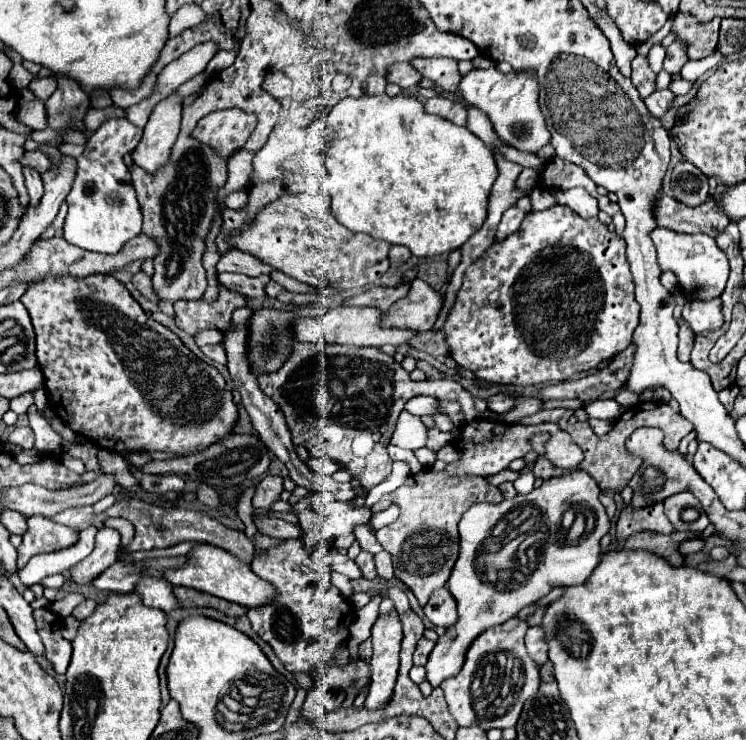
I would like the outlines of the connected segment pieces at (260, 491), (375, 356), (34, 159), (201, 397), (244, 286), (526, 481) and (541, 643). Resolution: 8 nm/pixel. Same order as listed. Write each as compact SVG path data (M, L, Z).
M264 477L256 485L256 495L252 499L252 505L256 509L270 509L280 499L282 491L284 491L282 477Z
M292 343L290 349L290 357L278 371L258 375L260 389L270 395L284 413L294 445L306 447L310 457L328 455L336 459L364 489L376 487L392 471L386 443L408 399L416 395L456 399L462 405L467 422L482 417L474 407L474 397L458 381L412 381L410 373L380 349L326 343Z
M26 151L24 155L22 155L22 159L20 159L20 163L24 165L24 167L30 167L30 169L34 169L34 171L48 171L50 169L50 159L42 153L42 151Z
M102 273L88 275L88 277L62 275L62 279L46 279L46 283L32 283L28 287L28 291L22 295L20 301L28 309L32 325L36 329L36 357L38 357L38 367L44 373L44 387L50 395L48 407L72 431L76 431L78 435L94 441L102 449L118 451L120 455L122 453L132 453L132 451L170 451L170 453L178 453L178 455L190 455L190 453L202 451L204 447L210 447L218 439L226 437L232 431L232 427L236 425L238 409L232 401L232 395L226 389L224 377L212 365L198 359L170 329L166 329L164 325L160 325L154 319L146 317L146 313L142 311L138 301L134 301L132 295L128 293L128 289L118 279L114 279L112 275L102 275Z
M218 273L218 281L230 291L242 293L246 297L264 297L264 287L270 281L268 275L248 277L242 273Z
M526 469L526 471L522 471L520 473L520 477L514 481L514 487L516 487L516 491L518 493L530 493L532 489L534 489L534 473L530 471L530 469Z
M542 625L530 627L526 633L526 649L534 661L544 665L548 661L548 647L546 647L546 637L542 631Z

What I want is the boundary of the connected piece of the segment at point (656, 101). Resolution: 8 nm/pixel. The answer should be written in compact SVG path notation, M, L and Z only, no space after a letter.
M656 89L650 97L646 97L646 107L654 117L662 117L668 111L672 99L674 93L670 89Z

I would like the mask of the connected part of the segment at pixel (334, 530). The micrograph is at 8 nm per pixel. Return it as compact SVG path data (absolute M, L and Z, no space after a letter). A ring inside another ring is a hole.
M312 493L312 507L324 521L324 537L333 547L348 549L354 543L354 527L366 525L370 519L370 509L350 507L336 501L332 493Z

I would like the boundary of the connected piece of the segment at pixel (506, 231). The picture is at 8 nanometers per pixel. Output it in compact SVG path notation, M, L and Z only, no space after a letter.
M518 207L508 209L508 211L502 215L502 221L500 221L500 225L498 225L496 239L506 239L506 237L512 235L514 231L518 231L518 227L522 225L524 215L526 215L526 211L522 211L522 209L518 209Z

